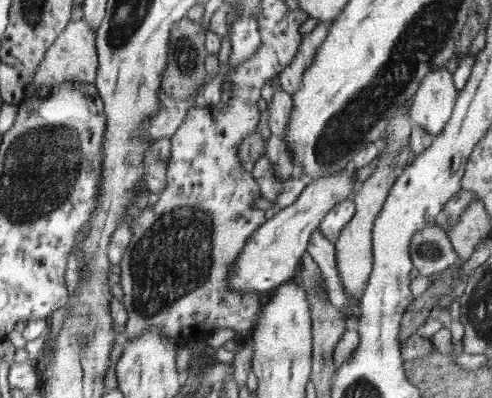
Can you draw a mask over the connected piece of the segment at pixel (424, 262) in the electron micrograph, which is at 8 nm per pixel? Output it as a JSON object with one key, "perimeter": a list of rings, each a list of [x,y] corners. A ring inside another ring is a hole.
{"perimeter":[[[439,224],[422,228],[413,235],[410,257],[419,275],[425,276],[449,268],[457,259],[447,232]]]}

